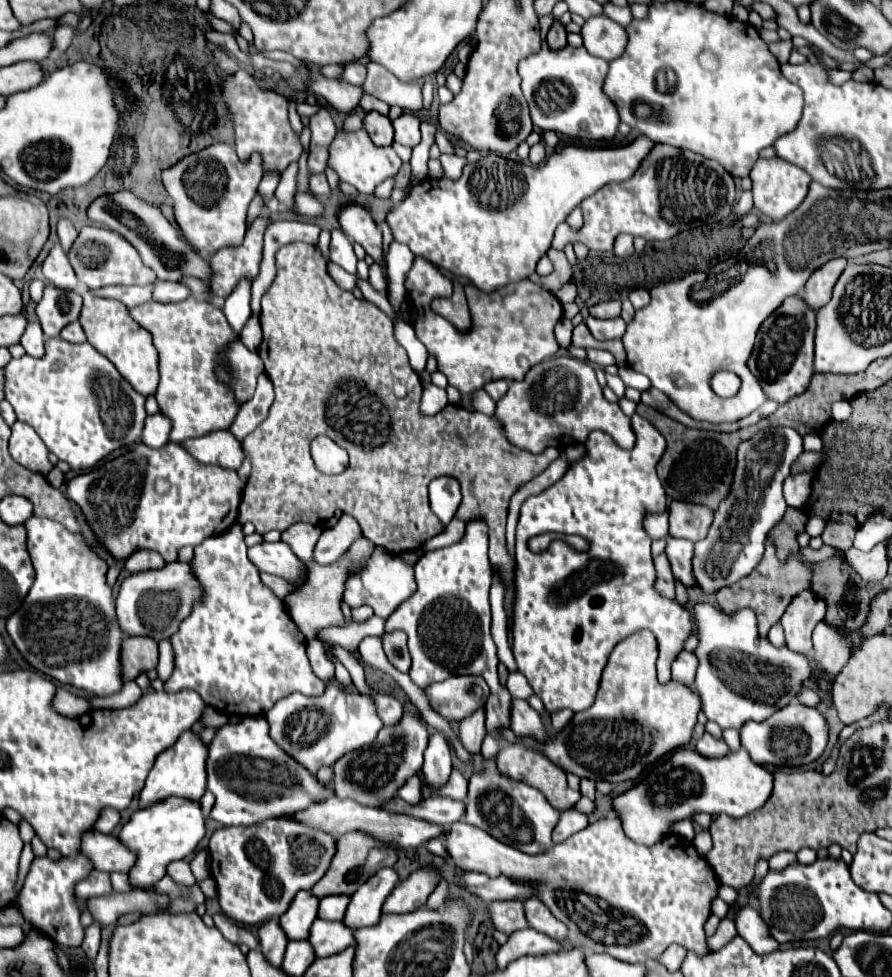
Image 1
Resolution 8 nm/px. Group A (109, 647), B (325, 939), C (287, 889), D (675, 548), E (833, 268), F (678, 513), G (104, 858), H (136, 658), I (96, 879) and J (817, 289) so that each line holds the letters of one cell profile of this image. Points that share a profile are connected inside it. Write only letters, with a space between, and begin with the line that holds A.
A
B
C
D
E J
F
G
H
I

